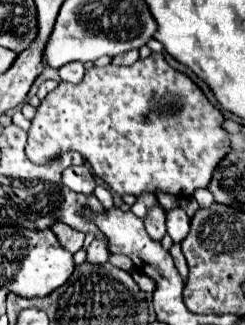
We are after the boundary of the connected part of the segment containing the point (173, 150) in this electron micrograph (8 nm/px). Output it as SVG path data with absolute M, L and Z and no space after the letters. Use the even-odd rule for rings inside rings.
M151 54L149 58L137 60L131 66L105 66L85 72L81 84L61 82L45 98L45 122L39 116L31 120L27 158L35 164L45 164L67 150L83 154L91 164L95 176L99 176L117 194L133 194L165 190L177 198L187 198L197 188L207 188L217 162L229 152L229 134L221 128L223 114L209 104L205 94L193 84L185 74L177 72L167 64L161 54ZM135 90L151 92L151 112L145 118L135 118Z

